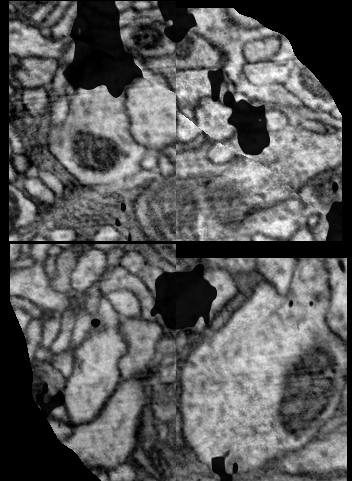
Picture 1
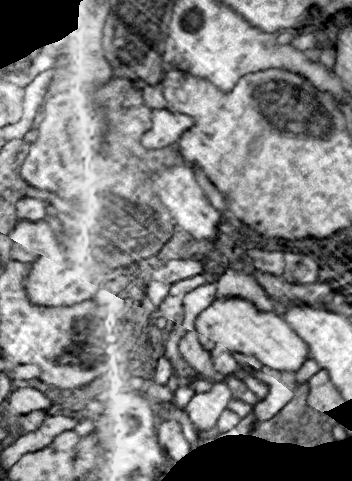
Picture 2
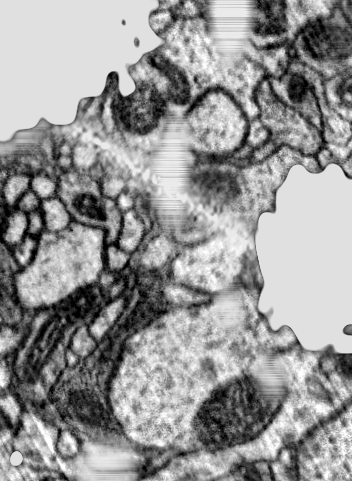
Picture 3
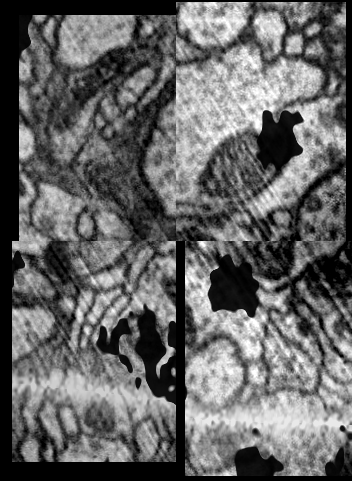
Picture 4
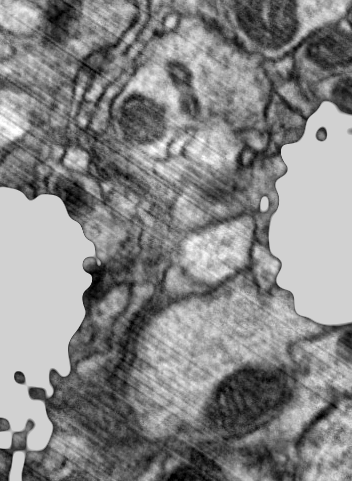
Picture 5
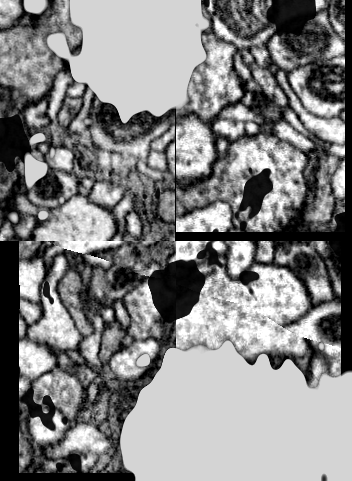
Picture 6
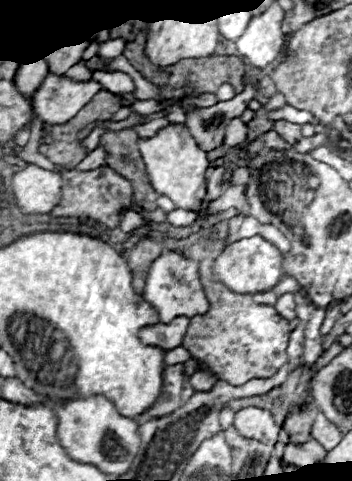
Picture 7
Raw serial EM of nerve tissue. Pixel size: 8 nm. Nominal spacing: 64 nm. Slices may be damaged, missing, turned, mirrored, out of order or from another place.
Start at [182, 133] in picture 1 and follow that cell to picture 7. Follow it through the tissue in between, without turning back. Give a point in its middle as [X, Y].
[285, 305]

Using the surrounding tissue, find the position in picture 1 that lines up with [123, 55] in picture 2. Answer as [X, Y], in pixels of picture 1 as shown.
[318, 185]

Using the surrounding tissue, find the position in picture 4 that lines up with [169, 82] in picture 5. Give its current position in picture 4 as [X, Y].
[170, 301]

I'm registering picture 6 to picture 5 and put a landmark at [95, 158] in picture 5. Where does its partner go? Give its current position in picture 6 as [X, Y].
[78, 155]

